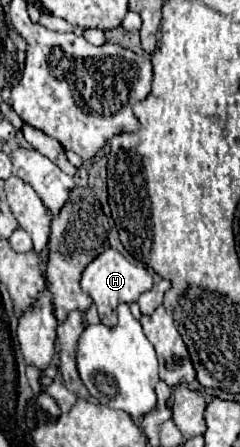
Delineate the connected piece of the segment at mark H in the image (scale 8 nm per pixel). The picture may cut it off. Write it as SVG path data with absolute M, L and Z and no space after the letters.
M108 249L104 253L100 253L86 269L82 275L82 291L88 293L98 309L100 321L106 327L114 327L116 325L116 307L120 303L134 303L138 301L138 297L144 291L152 289L152 275L148 273L148 269L144 265L134 265L130 261L126 261L116 249Z

